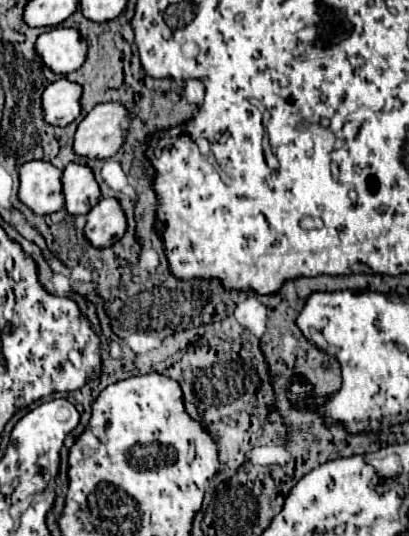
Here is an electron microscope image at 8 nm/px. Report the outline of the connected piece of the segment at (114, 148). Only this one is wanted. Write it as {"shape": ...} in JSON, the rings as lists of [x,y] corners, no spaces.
{"shape":[[[101,103],[77,125],[75,153],[89,159],[113,157],[127,139],[131,113],[123,103]]]}

